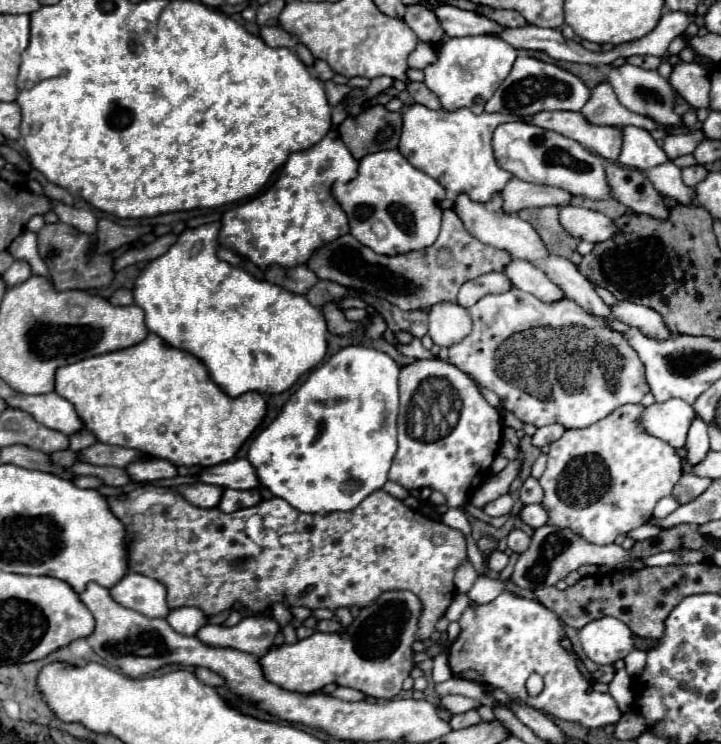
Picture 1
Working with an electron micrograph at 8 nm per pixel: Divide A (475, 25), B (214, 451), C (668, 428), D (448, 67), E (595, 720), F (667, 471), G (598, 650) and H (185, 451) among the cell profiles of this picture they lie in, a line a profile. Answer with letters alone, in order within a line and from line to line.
A
B H
C
D
E
F
G

